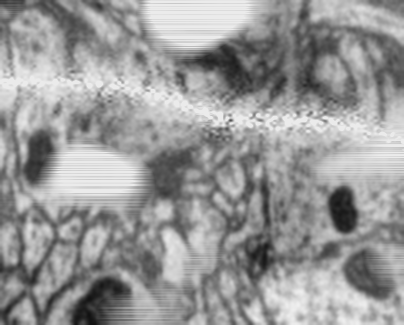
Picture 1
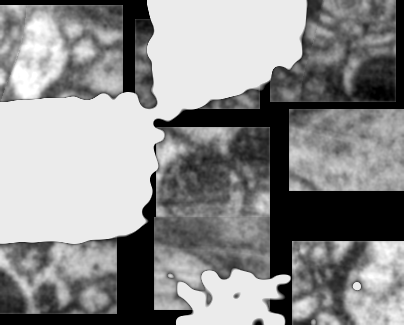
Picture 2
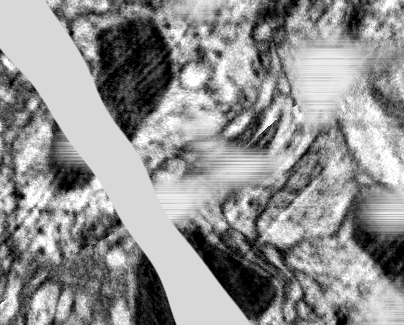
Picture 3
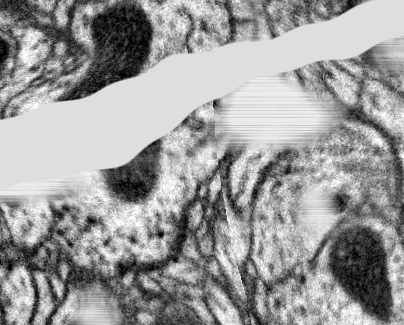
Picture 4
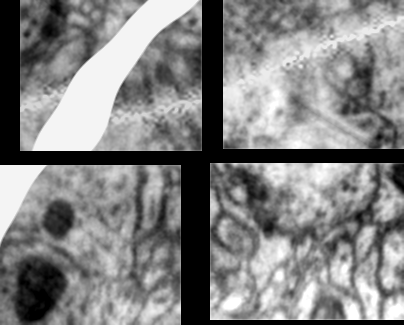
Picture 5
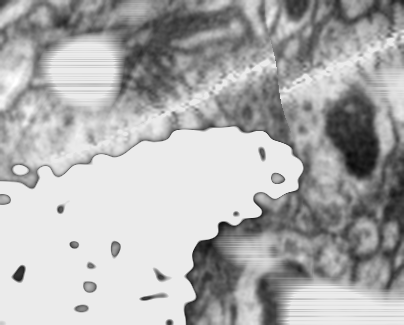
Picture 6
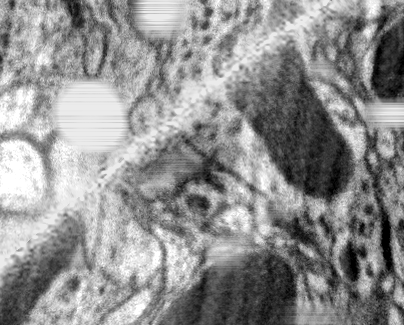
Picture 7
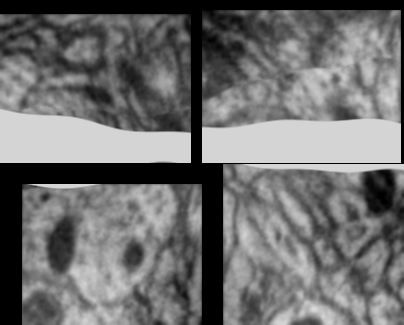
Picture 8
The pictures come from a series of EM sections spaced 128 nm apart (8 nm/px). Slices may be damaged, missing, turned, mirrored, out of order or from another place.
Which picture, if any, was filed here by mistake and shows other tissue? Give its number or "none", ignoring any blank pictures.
2

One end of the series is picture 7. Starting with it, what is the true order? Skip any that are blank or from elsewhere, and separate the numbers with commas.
7, 3, 4, 5, 1, 8, 6

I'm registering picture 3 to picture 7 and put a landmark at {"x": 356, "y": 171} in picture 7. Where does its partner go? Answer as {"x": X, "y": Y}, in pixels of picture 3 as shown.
{"x": 18, "y": 183}

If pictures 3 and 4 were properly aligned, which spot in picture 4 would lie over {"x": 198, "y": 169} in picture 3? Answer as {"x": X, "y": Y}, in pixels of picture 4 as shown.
{"x": 207, "y": 216}

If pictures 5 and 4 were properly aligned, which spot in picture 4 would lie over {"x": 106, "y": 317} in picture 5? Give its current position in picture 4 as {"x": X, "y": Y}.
{"x": 290, "y": 314}

